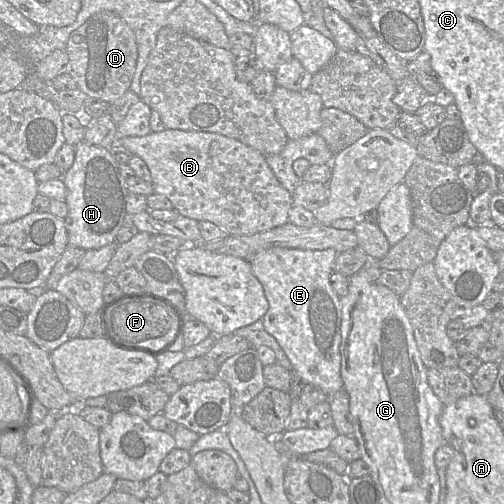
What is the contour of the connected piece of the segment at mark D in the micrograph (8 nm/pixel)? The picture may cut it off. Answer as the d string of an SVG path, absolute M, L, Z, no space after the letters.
M103 10L92 15L69 36L66 52L68 73L88 97L111 104L130 90L138 48L133 30L117 13Z

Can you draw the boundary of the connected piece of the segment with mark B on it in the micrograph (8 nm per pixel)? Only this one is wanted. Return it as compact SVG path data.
M165 129L162 132L151 132L150 134L142 137L121 137L118 133L118 141L115 145L123 146L133 155L137 155L144 160L151 173L154 192L156 194L166 196L173 204L174 209L177 210L181 216L197 221L212 222L232 236L251 236L260 232L271 230L289 222L289 210L293 206L292 194L280 184L267 164L266 157L264 155L236 139L232 139L218 133Z

